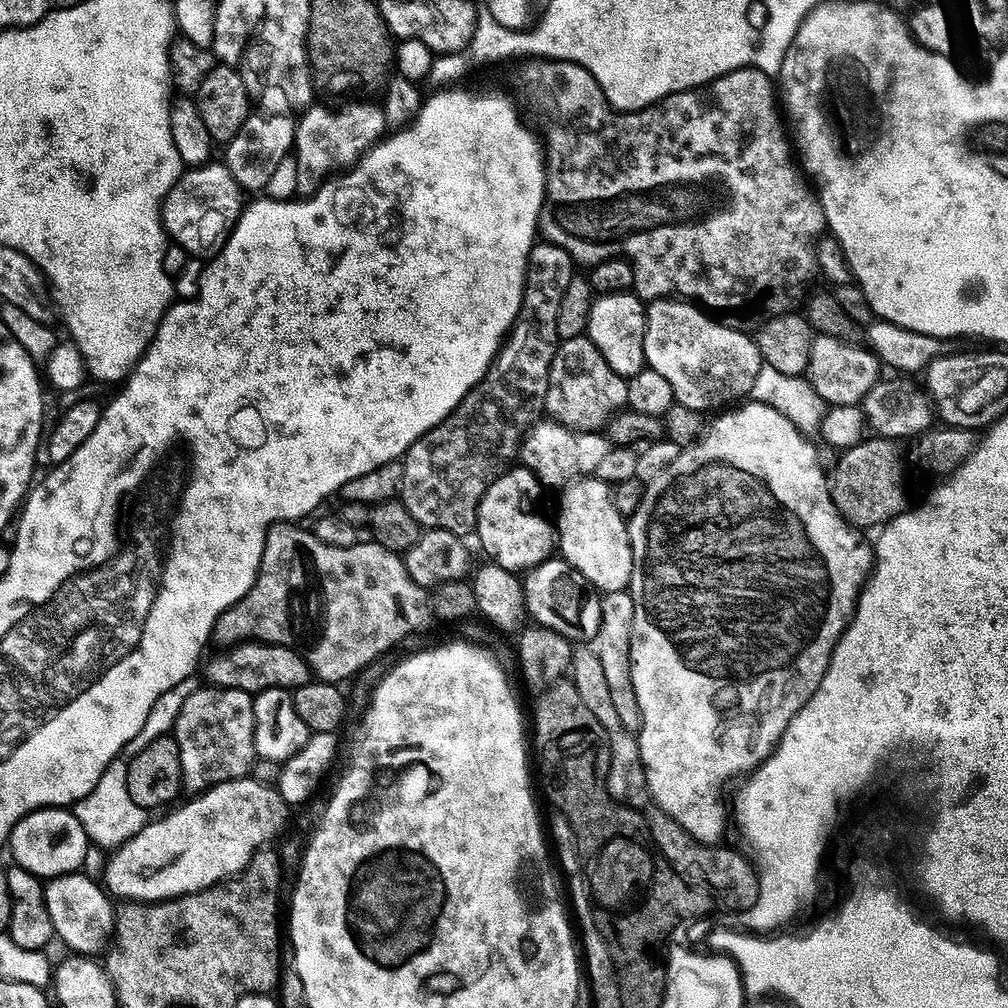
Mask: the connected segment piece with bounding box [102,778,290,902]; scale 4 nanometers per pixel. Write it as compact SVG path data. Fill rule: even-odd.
M251 778L227 780L215 784L205 792L188 798L181 808L173 807L169 816L153 819L142 831L111 853L104 868L102 884L113 897L124 896L128 902L155 902L172 900L237 876L250 862L252 853L271 845L272 839L284 828L290 812L289 804L280 797L271 784L260 784Z

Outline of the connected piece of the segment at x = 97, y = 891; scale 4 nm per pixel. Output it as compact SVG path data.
M79 870L49 879L44 884L44 897L58 940L73 953L92 958L97 955L95 952L103 953L109 947L116 930L116 908L109 893L83 874Z

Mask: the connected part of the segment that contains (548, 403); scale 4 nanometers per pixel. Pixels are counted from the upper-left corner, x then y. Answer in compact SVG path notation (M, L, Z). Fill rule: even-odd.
M587 335L560 340L550 366L544 412L553 421L574 432L595 432L603 429L627 405L627 385L625 377L610 370L606 358L602 358Z

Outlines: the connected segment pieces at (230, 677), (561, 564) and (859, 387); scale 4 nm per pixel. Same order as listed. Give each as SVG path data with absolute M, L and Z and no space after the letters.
M259 642L234 644L220 650L220 653L208 665L206 664L203 665L202 676L204 680L208 679L205 681L209 685L218 688L233 688L253 694L271 688L293 690L313 679L312 670L305 662L303 655L295 648L287 648L281 644L262 644Z
M549 558L536 567L527 569L522 583L527 615L531 619L533 616L532 620L537 625L557 631L571 642L595 641L602 622L601 593L589 587L584 576L574 570L574 566L562 558Z
M819 334L811 337L808 345L808 371L806 379L812 384L814 390L824 400L825 405L859 405L864 399L864 395L876 385L877 380L881 379L882 364L877 359L875 352L867 347L859 348L859 343L821 336Z

